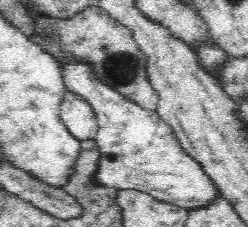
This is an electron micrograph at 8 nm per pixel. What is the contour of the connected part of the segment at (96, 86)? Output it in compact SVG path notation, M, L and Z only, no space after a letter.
M69 60L60 68L66 91L85 97L98 121L95 141L100 158L93 184L118 191L140 190L161 202L177 205L187 211L207 207L213 199L223 195L203 172L201 165L181 147L173 128L159 117L156 110L142 108L103 83L95 76L91 64L83 60Z

